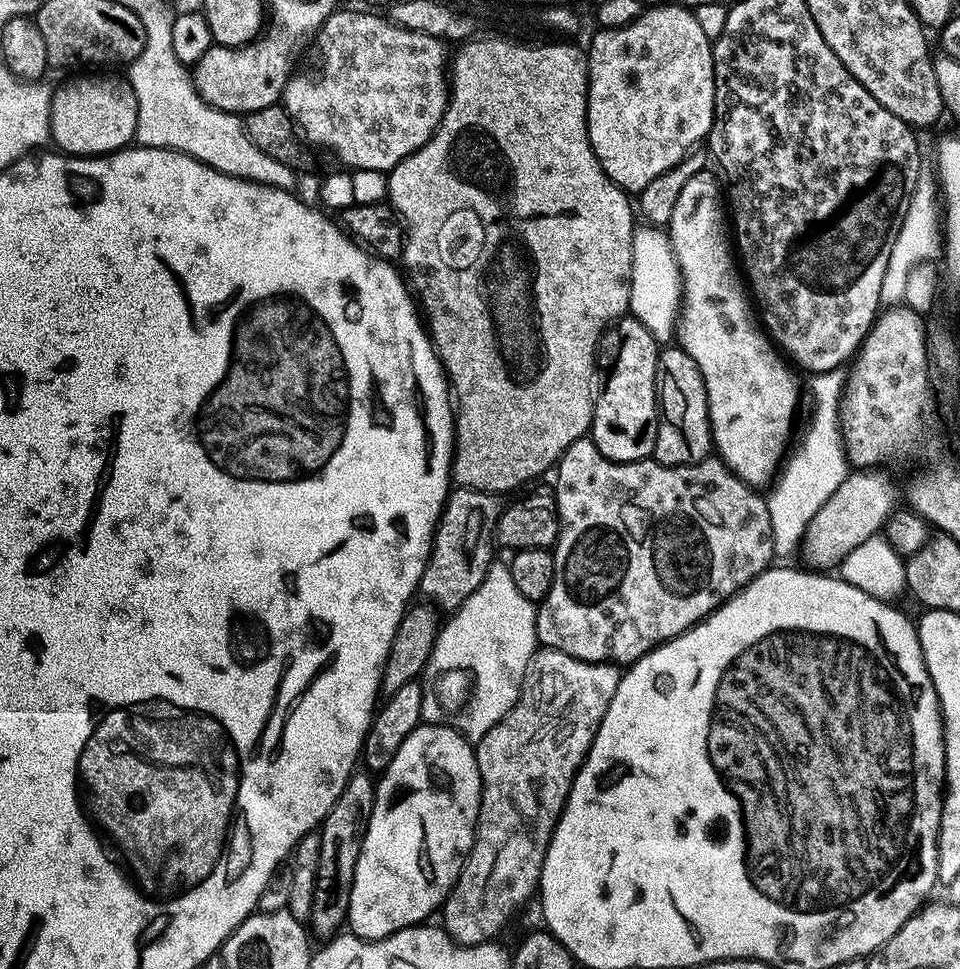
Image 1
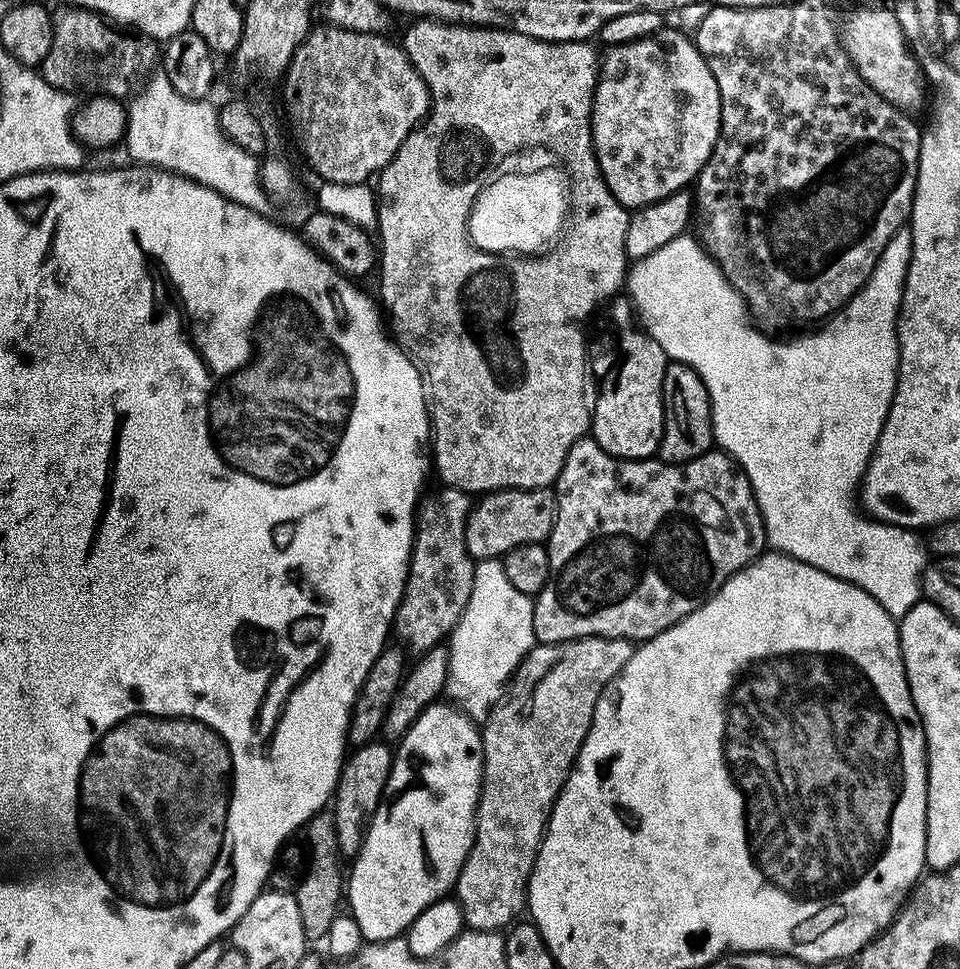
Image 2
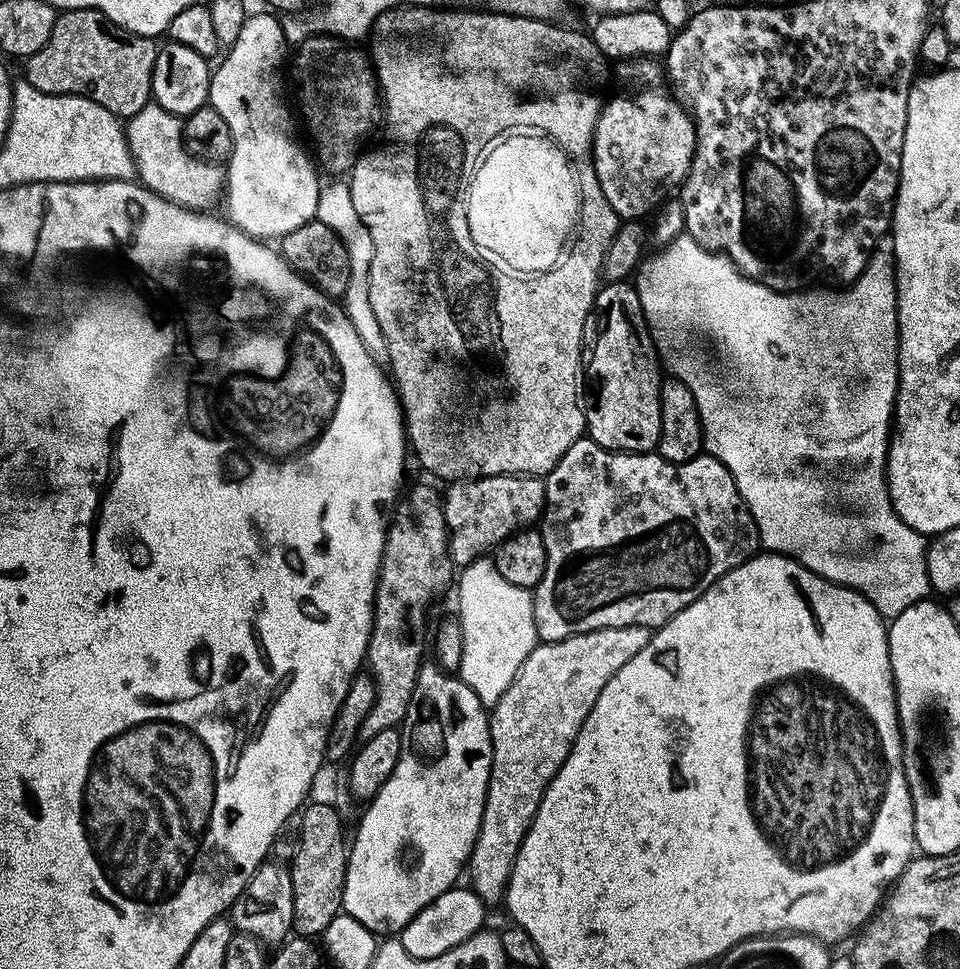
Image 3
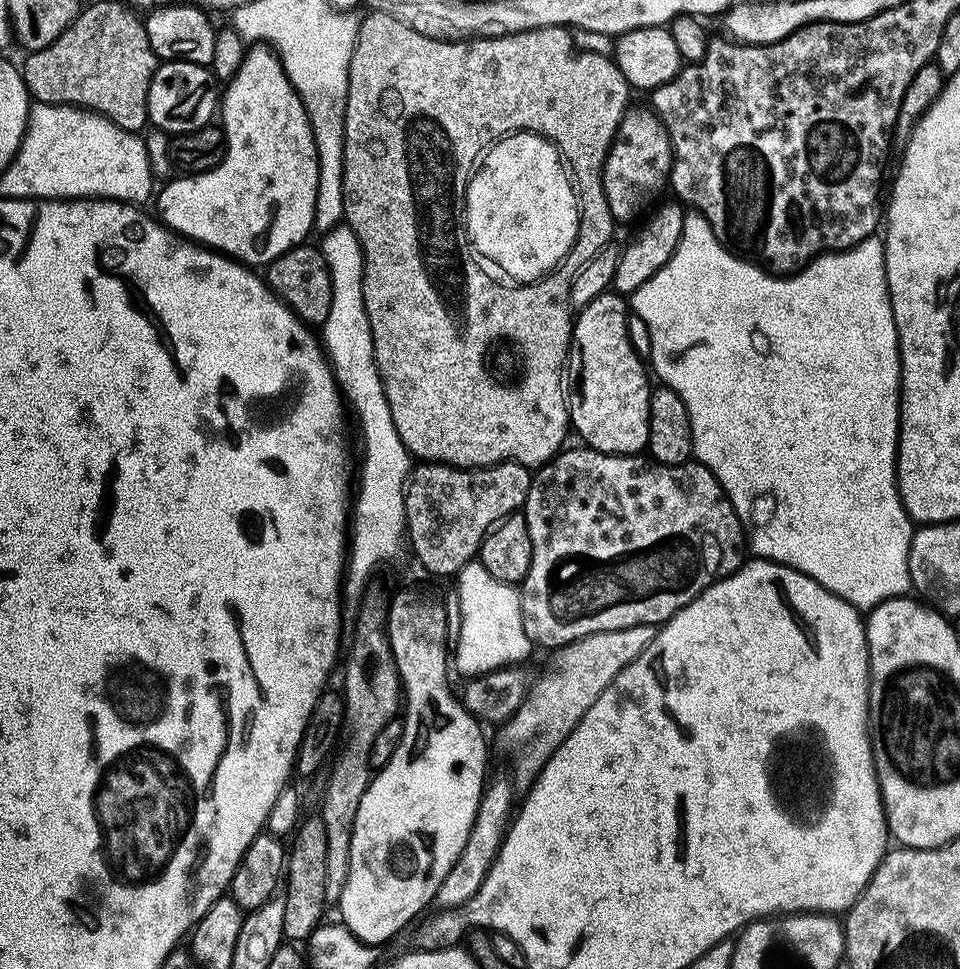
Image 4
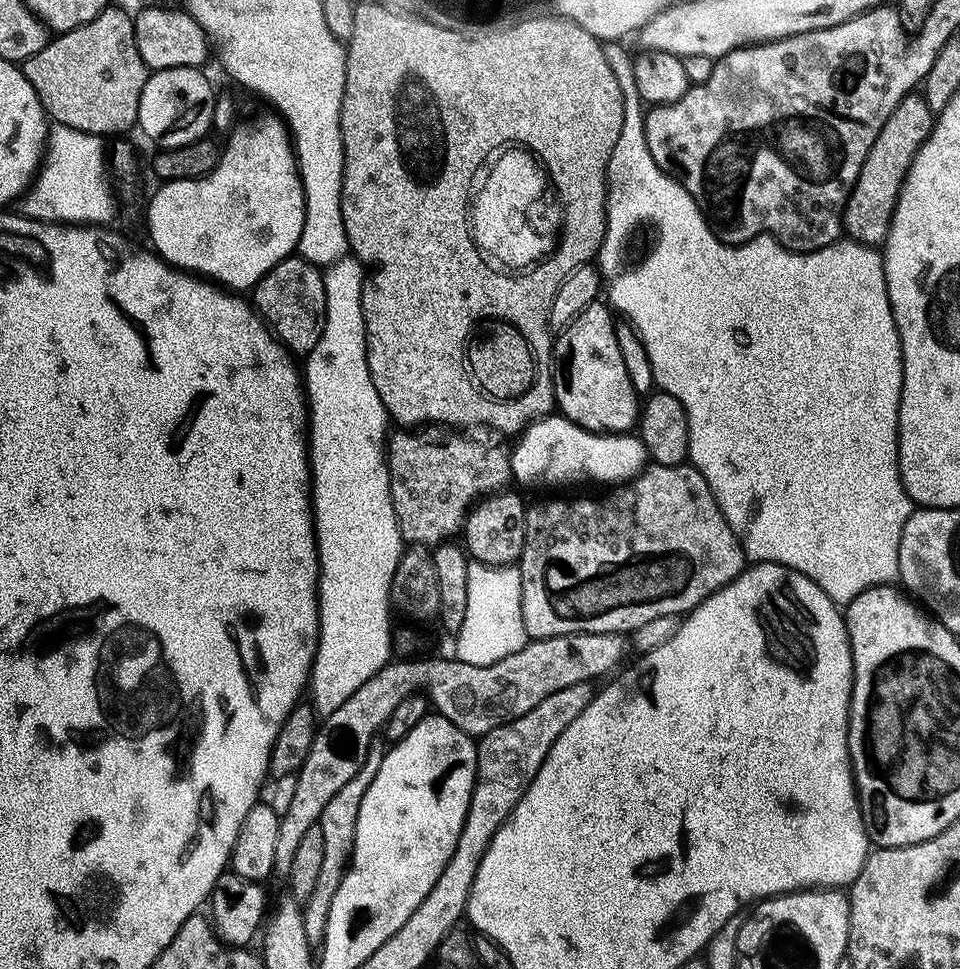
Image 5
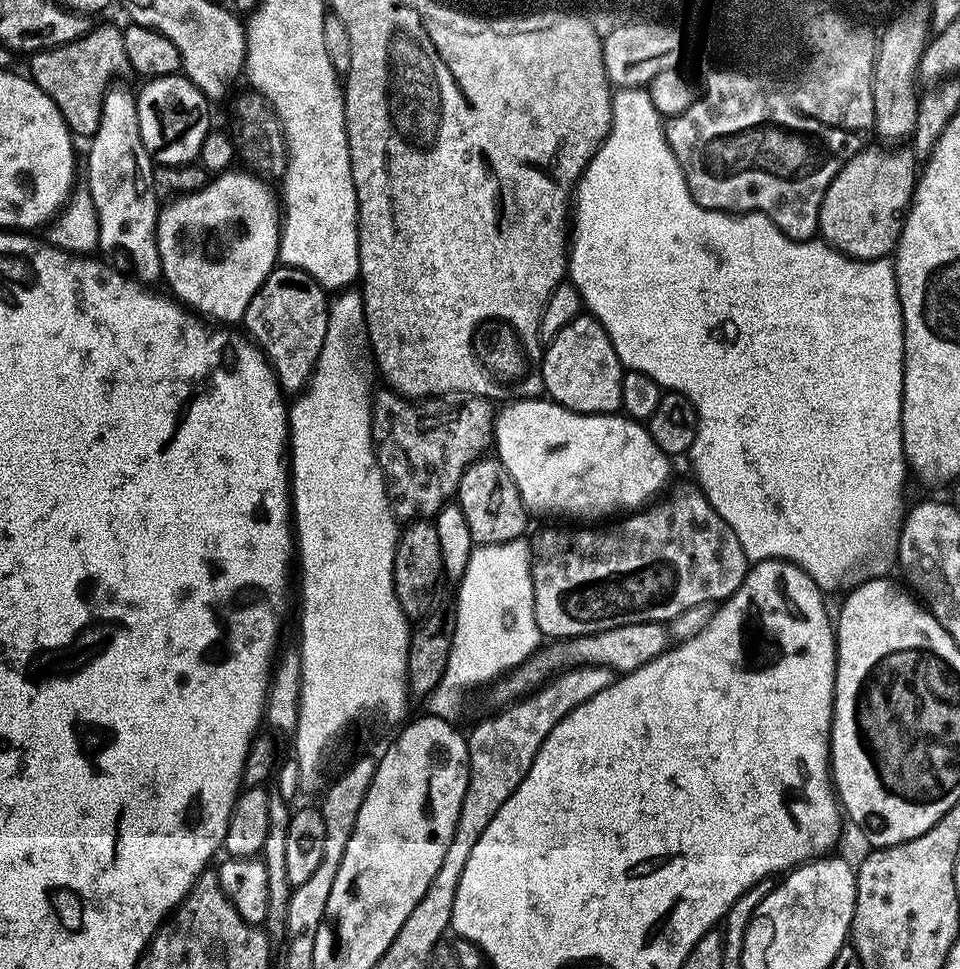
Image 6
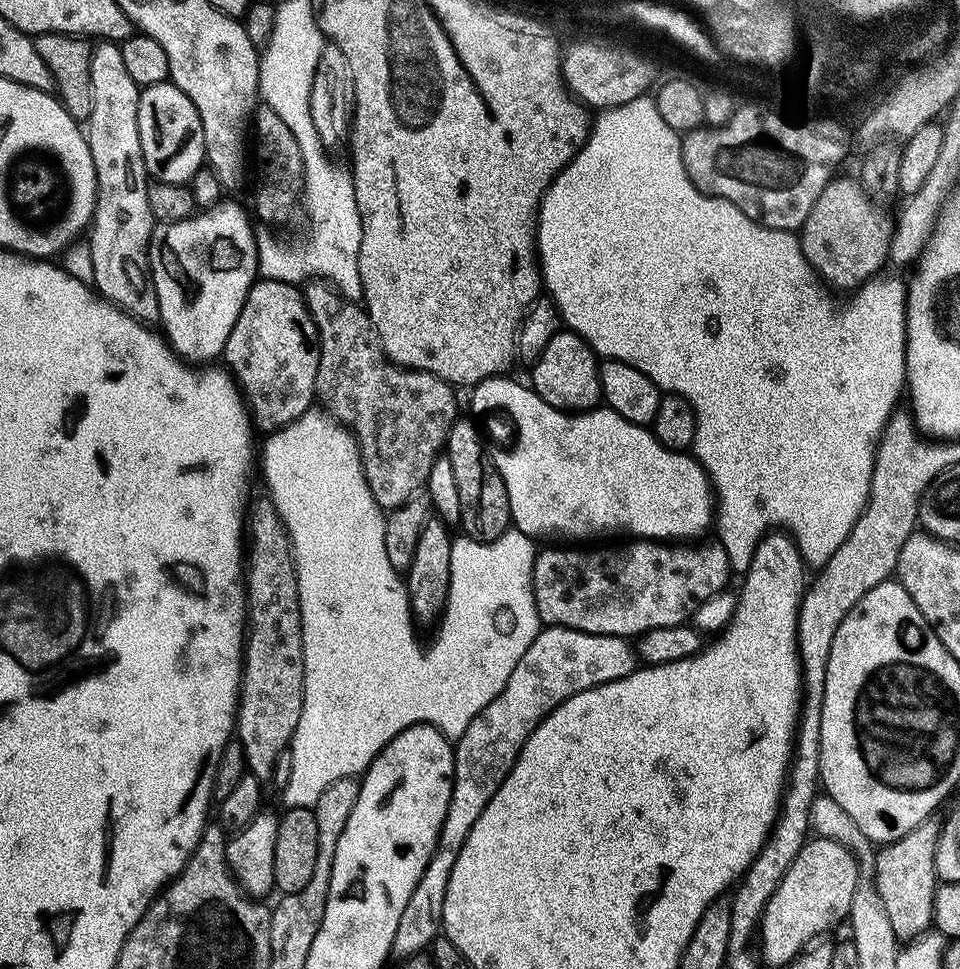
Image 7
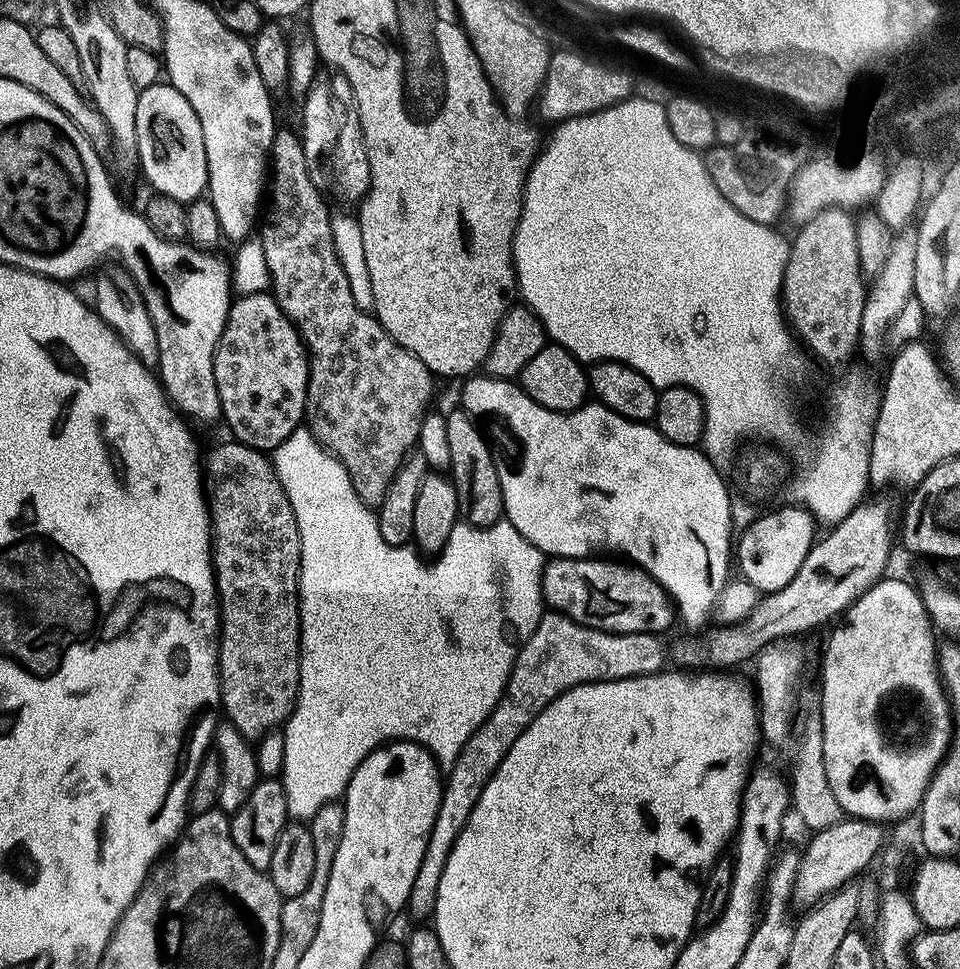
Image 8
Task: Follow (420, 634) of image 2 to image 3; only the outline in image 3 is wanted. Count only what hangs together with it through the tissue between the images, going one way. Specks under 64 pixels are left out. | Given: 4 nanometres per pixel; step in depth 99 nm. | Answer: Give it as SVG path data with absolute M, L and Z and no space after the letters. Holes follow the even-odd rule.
M416 484L395 505L388 525L388 541L384 544L384 558L380 561L380 575L376 581L376 611L372 613L372 637L368 642L366 668L372 671L375 696L363 722L360 724L359 739L366 741L378 730L395 728L408 712L408 703L416 685L416 674L422 667L420 648L416 640L408 636L408 615L412 608L440 596L454 584L454 565L448 554L448 527L444 517L441 493L428 484Z

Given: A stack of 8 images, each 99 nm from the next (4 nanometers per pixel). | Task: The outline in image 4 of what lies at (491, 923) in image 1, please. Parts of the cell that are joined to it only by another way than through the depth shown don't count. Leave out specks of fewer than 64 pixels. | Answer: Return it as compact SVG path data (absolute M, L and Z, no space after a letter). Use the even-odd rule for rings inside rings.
M643 624L642 626L630 626L626 630L610 630L583 636L572 644L566 644L563 648L555 649L556 669L553 672L544 672L540 677L535 678L534 683L529 687L527 696L518 706L517 712L502 724L499 729L500 740L512 751L512 773L510 779L517 789L527 790L532 787L536 775L544 768L544 763L558 750L560 743L569 736L578 726L578 722L594 706L594 702L614 682L614 678L627 664L634 662L650 646L650 642L658 631L655 624Z

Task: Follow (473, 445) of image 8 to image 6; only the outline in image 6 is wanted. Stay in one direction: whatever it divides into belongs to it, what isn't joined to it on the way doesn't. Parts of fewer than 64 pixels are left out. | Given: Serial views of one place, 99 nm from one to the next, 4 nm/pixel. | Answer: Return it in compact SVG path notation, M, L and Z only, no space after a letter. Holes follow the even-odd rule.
M481 458L462 474L460 485L454 497L465 515L466 524L470 528L473 545L505 544L511 540L519 540L528 528L530 513L518 494L518 486L514 486L514 478L505 470L499 459Z

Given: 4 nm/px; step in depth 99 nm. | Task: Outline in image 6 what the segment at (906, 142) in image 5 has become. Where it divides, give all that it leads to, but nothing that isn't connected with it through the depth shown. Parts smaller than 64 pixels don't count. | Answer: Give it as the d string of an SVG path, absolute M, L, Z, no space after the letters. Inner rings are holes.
M893 147L891 149L893 152L860 152L845 166L844 172L842 168L842 174L837 175L836 181L830 185L828 193L820 201L818 232L823 243L851 260L882 260L895 253L918 183L917 153L911 147L908 147L909 149L902 147Z

